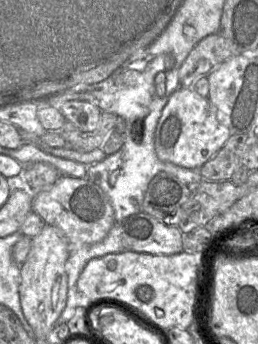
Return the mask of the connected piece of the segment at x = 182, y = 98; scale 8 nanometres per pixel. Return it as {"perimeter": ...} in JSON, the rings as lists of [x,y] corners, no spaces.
{"perimeter":[[[179,87],[170,95],[158,120],[154,138],[155,152],[161,161],[199,170],[230,136],[229,129],[218,121],[216,108],[208,98],[191,88]]]}

